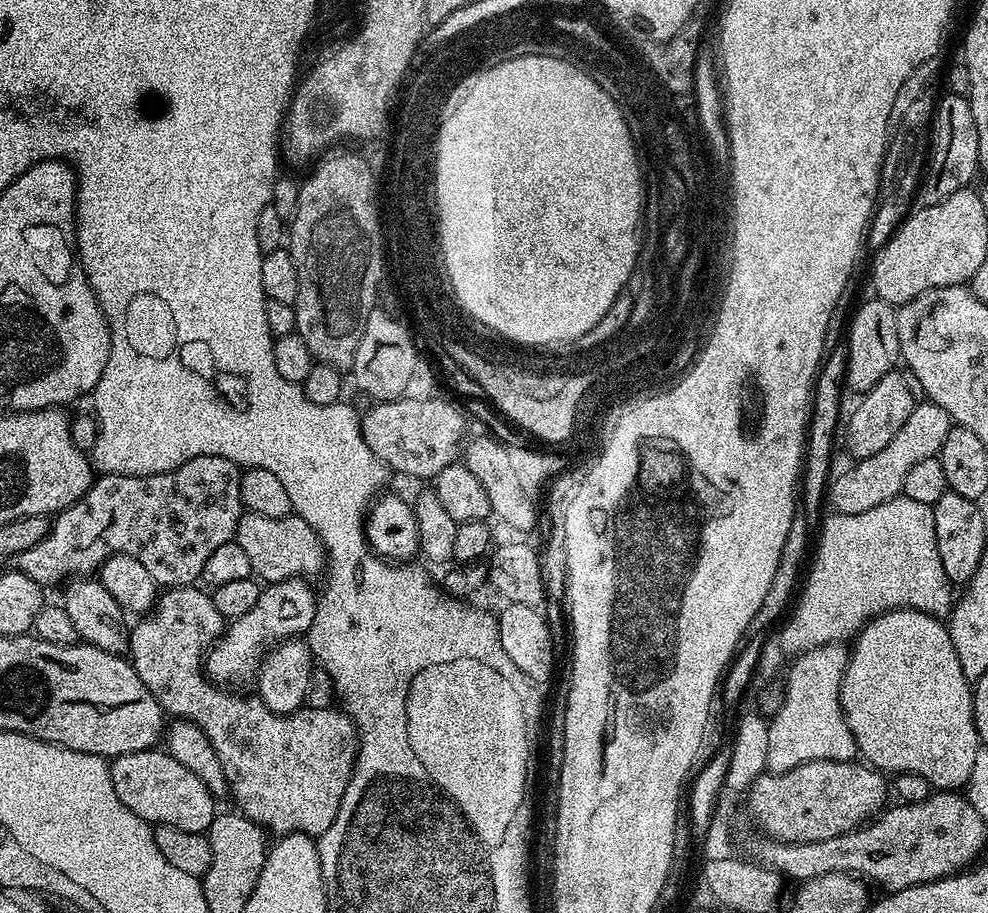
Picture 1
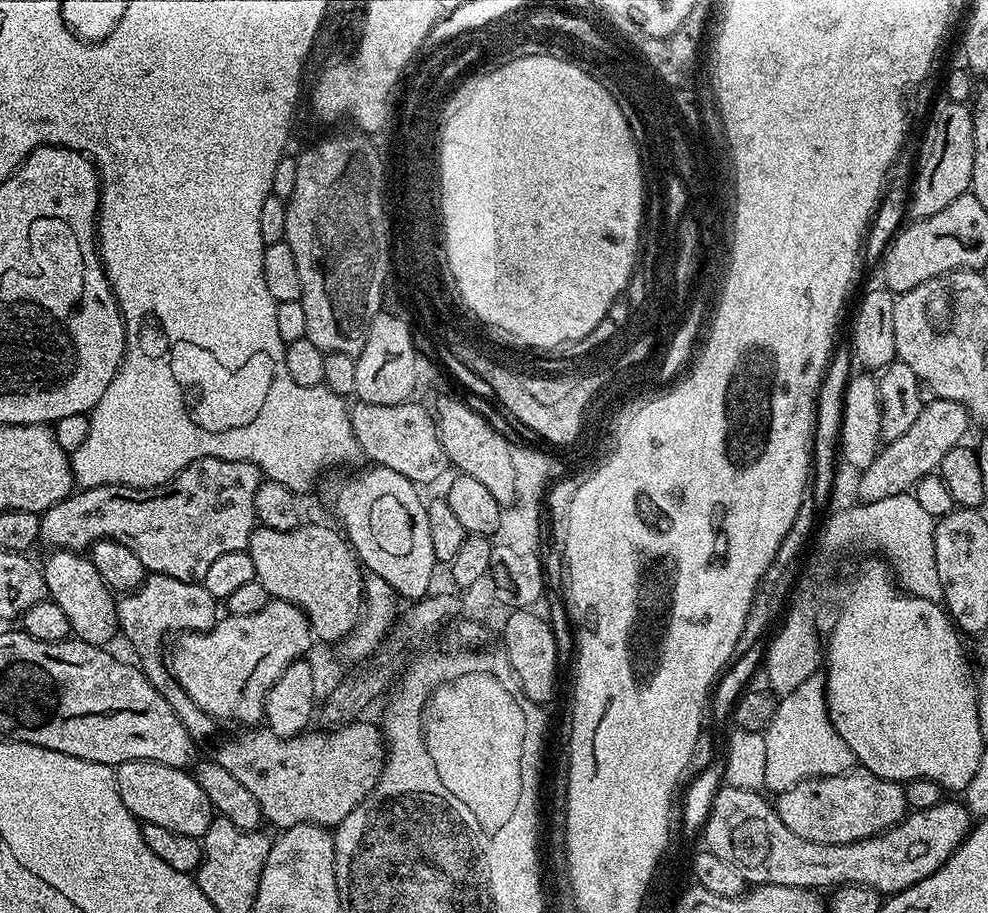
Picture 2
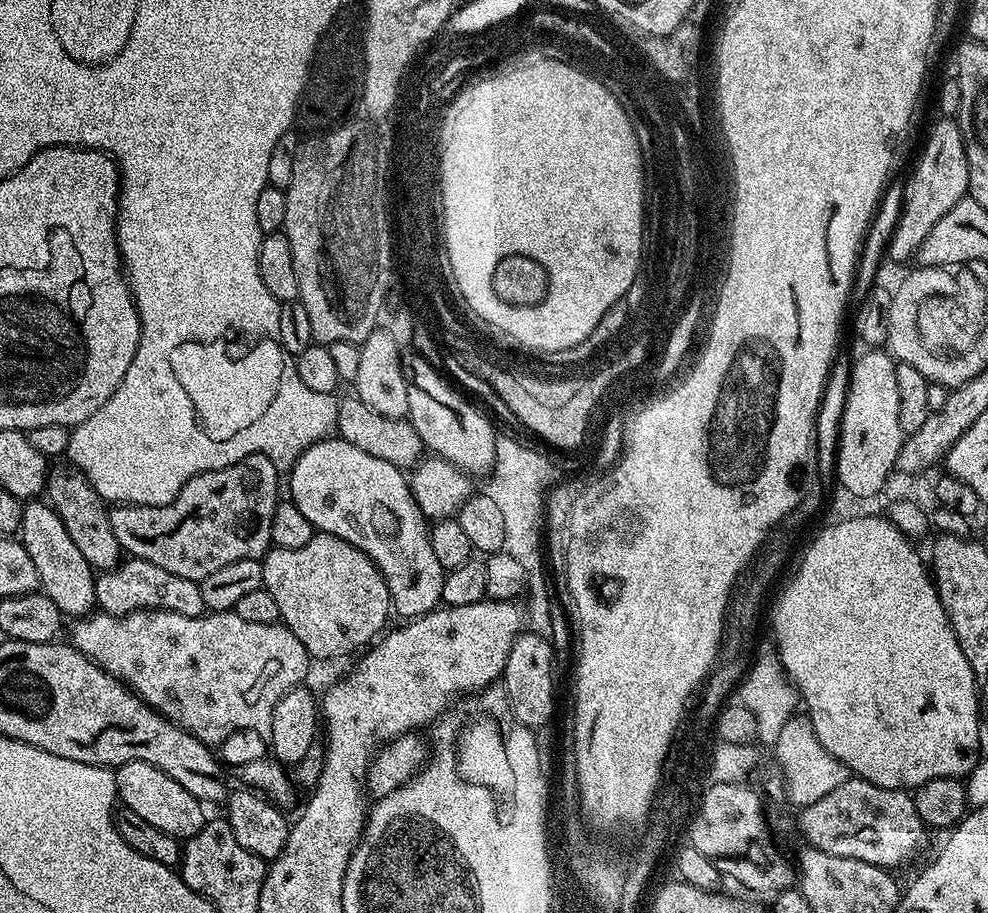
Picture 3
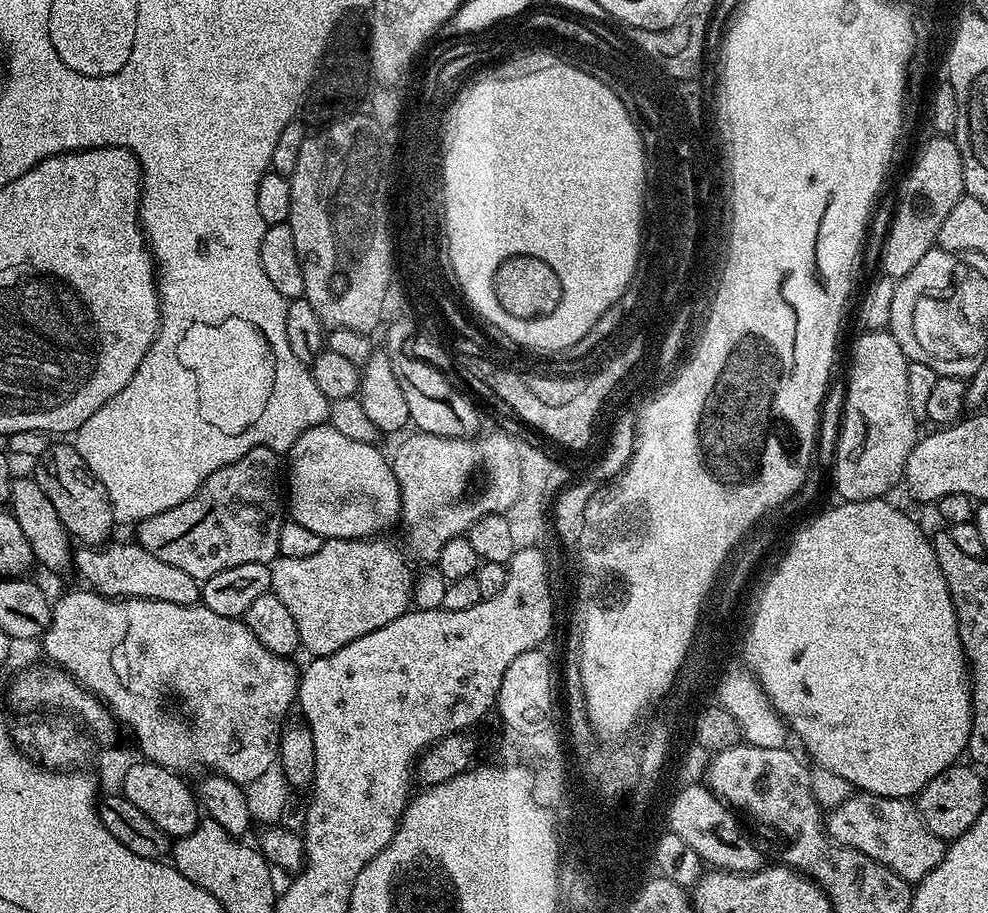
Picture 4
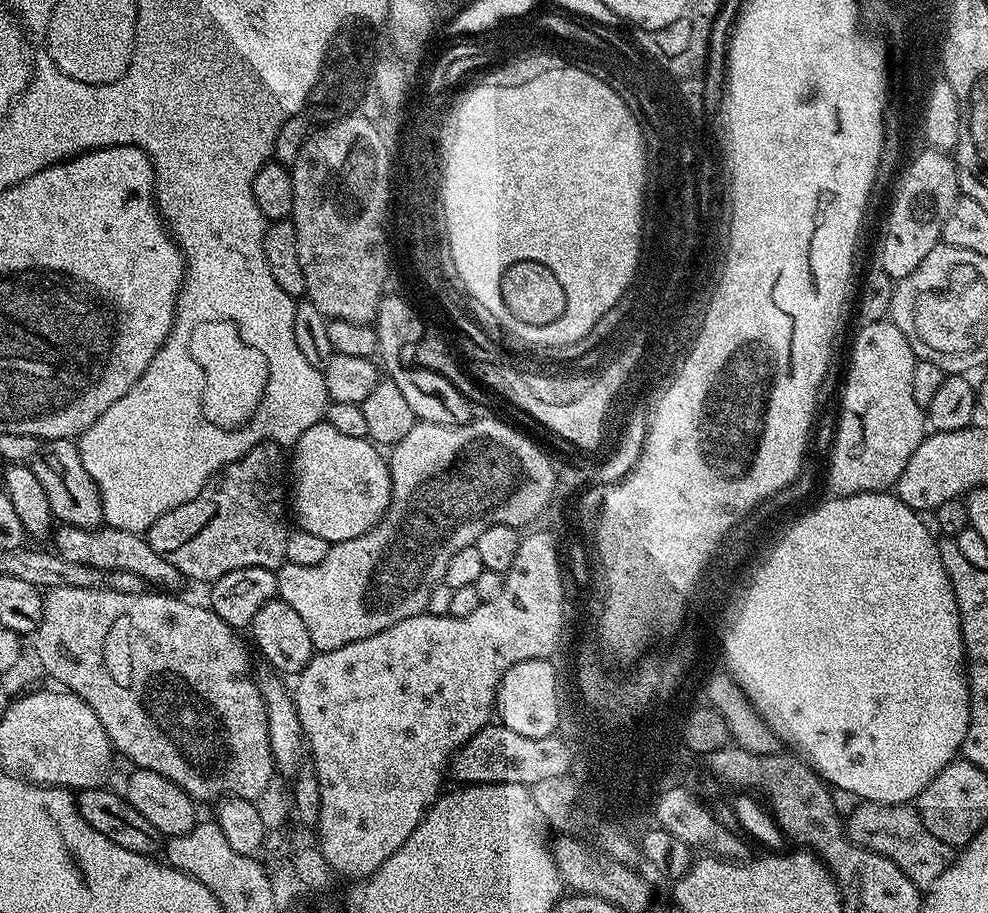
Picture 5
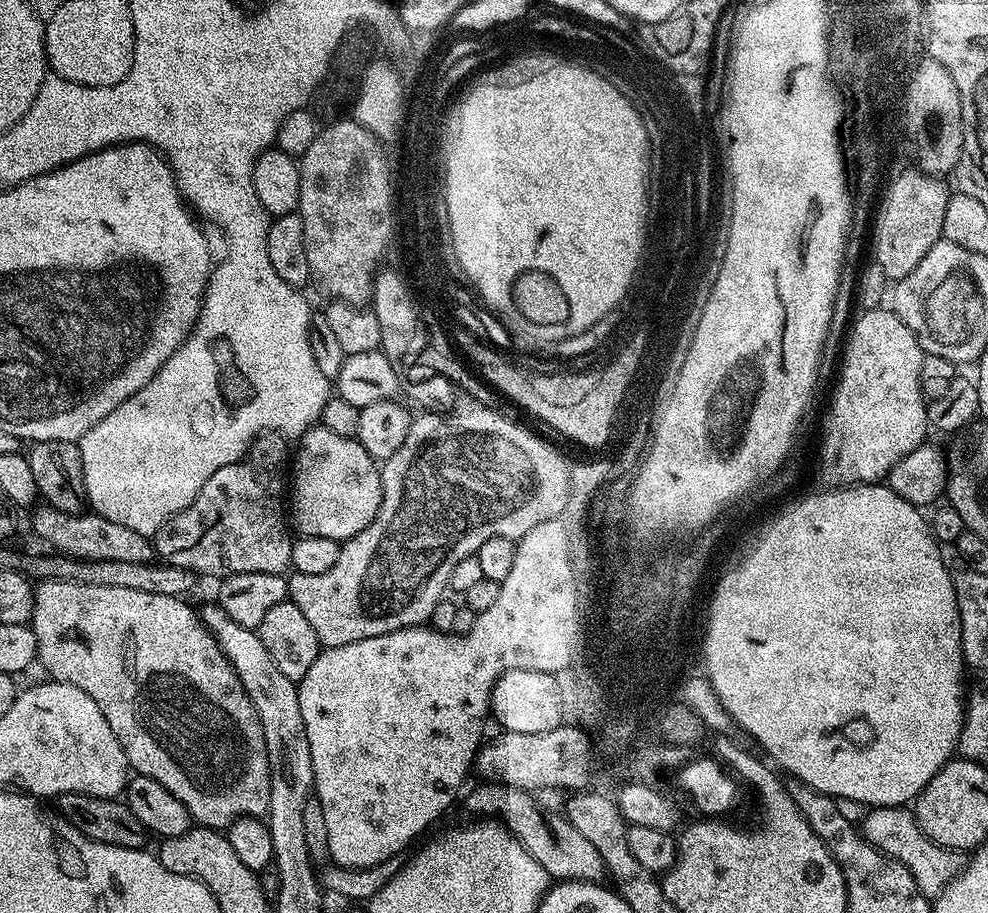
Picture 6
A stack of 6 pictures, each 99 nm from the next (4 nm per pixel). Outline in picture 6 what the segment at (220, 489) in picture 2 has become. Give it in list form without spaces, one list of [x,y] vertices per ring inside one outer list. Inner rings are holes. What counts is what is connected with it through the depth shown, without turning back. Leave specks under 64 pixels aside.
[[[279,432],[260,433],[245,452],[244,459],[222,466],[222,470],[218,470],[218,474],[214,474],[202,490],[198,490],[198,498],[194,498],[189,508],[172,516],[160,527],[154,537],[155,555],[165,564],[194,570],[201,577],[223,578],[234,572],[287,573],[292,563],[294,543],[286,519],[286,469],[290,464],[288,444],[289,441]]]

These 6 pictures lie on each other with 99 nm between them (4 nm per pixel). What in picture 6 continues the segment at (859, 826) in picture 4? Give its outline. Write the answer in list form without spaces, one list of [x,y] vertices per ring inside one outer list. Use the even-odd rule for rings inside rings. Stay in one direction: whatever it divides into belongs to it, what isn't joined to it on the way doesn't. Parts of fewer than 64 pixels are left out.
[[[911,807],[871,809],[864,819],[862,831],[876,849],[893,856],[895,860],[900,860],[908,867],[910,874],[918,882],[918,890],[922,890],[926,897],[941,896],[948,884],[952,883],[966,867],[965,853],[935,844],[918,826],[915,811]]]

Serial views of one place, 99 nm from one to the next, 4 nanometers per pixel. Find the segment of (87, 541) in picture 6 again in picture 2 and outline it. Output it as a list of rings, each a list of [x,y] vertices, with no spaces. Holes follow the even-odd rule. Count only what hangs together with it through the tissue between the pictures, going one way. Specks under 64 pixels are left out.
[[[148,574],[139,588],[117,599],[116,608],[119,631],[132,643],[137,656],[135,659],[145,678],[163,694],[166,702],[170,702],[170,710],[178,714],[182,726],[188,728],[192,737],[210,735],[215,730],[217,721],[202,711],[194,698],[190,698],[190,694],[186,694],[186,690],[177,682],[166,663],[166,644],[164,648],[164,635],[167,632],[207,632],[216,625],[218,601],[210,594],[210,590],[206,590],[203,583],[194,580],[179,580],[166,574]]]

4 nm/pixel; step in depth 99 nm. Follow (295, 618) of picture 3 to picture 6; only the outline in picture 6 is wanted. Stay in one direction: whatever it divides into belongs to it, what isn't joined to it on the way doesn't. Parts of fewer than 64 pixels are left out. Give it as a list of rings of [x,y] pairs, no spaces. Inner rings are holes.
[[[479,406],[471,409],[473,412],[469,416],[448,416],[452,414],[420,414],[417,415],[412,421],[410,430],[406,434],[406,442],[402,442],[402,446],[398,446],[398,450],[393,454],[389,460],[383,461],[380,468],[380,489],[382,490],[382,498],[380,499],[380,505],[378,506],[378,514],[374,514],[374,518],[370,522],[368,528],[363,528],[362,531],[356,536],[351,536],[349,540],[343,541],[340,545],[340,553],[338,554],[338,562],[334,562],[334,567],[330,570],[326,570],[326,574],[302,574],[296,572],[295,574],[287,577],[288,581],[288,599],[291,600],[294,606],[298,606],[298,610],[302,610],[302,614],[310,622],[310,626],[314,626],[314,634],[318,634],[321,645],[324,648],[337,648],[338,646],[346,646],[350,642],[358,642],[359,640],[365,640],[366,638],[374,638],[378,634],[390,634],[394,630],[402,630],[403,628],[415,628],[417,626],[424,626],[429,623],[434,614],[434,610],[439,606],[441,600],[445,599],[446,593],[449,591],[448,583],[450,582],[450,574],[454,574],[454,566],[458,566],[458,562],[462,562],[462,558],[470,558],[476,554],[482,545],[486,542],[490,542],[490,538],[502,538],[503,540],[510,540],[513,542],[519,542],[524,535],[530,530],[534,530],[534,526],[538,526],[538,522],[546,522],[546,518],[552,512],[562,510],[564,504],[564,491],[568,491],[568,482],[564,477],[564,464],[556,461],[556,456],[551,456],[550,450],[552,449],[548,440],[535,436],[535,431],[523,428],[521,424],[516,424],[512,420],[507,420],[502,414],[498,414],[491,408],[481,408]]]

